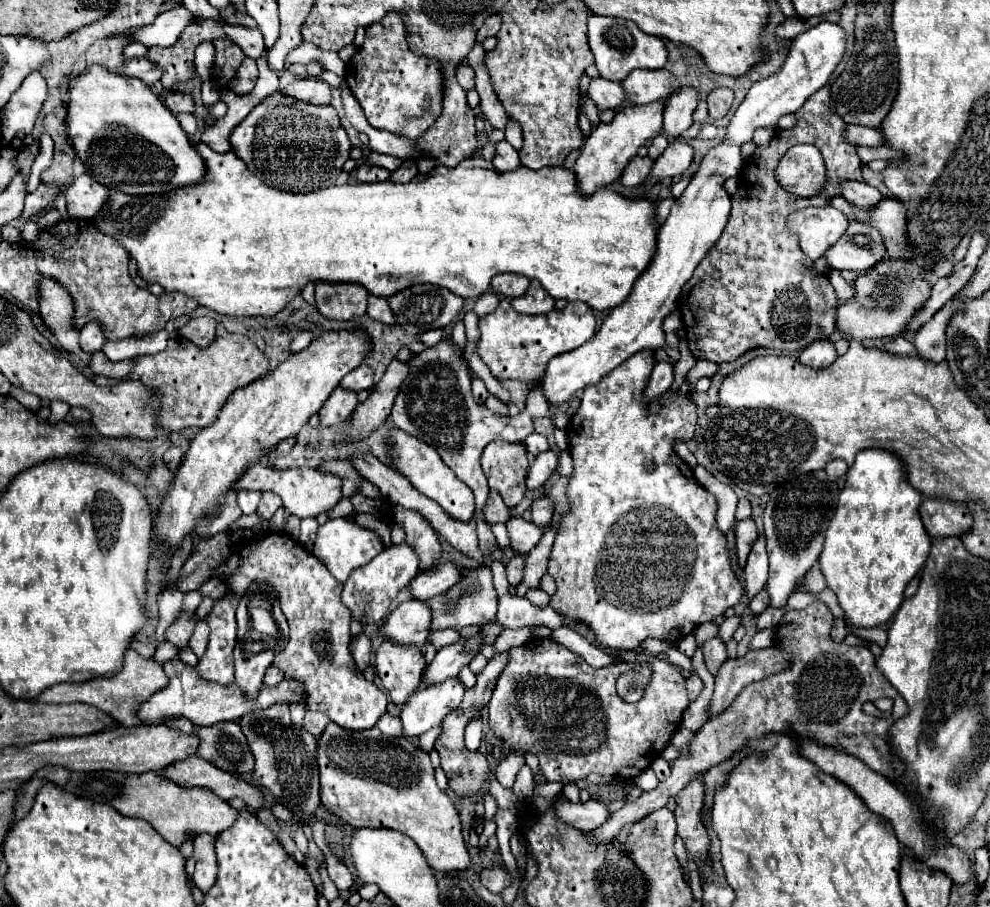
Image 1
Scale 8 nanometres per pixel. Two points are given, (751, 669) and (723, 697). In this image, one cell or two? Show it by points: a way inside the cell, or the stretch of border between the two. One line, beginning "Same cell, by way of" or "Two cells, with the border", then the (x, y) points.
Same cell, by way of (734, 689)

